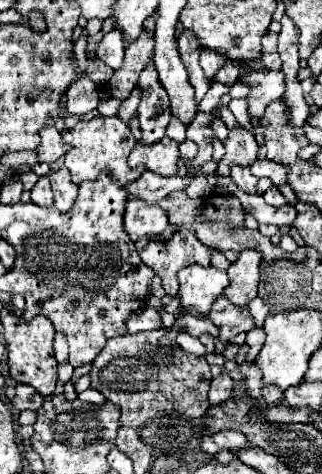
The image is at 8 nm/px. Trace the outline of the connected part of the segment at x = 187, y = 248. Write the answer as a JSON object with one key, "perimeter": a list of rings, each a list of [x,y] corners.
{"perimeter":[[[178,228],[166,246],[158,242],[148,242],[146,248],[140,252],[140,258],[160,276],[166,294],[176,296],[178,292],[176,272],[190,264],[210,266],[210,256],[214,250],[216,248],[202,244],[192,230]]]}

